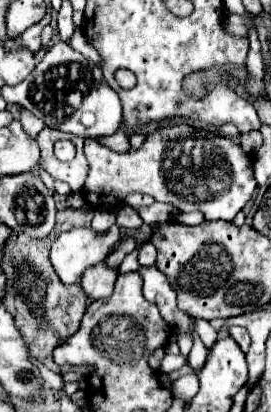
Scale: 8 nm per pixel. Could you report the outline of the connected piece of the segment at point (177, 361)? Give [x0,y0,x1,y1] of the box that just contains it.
[159,354,187,374]

